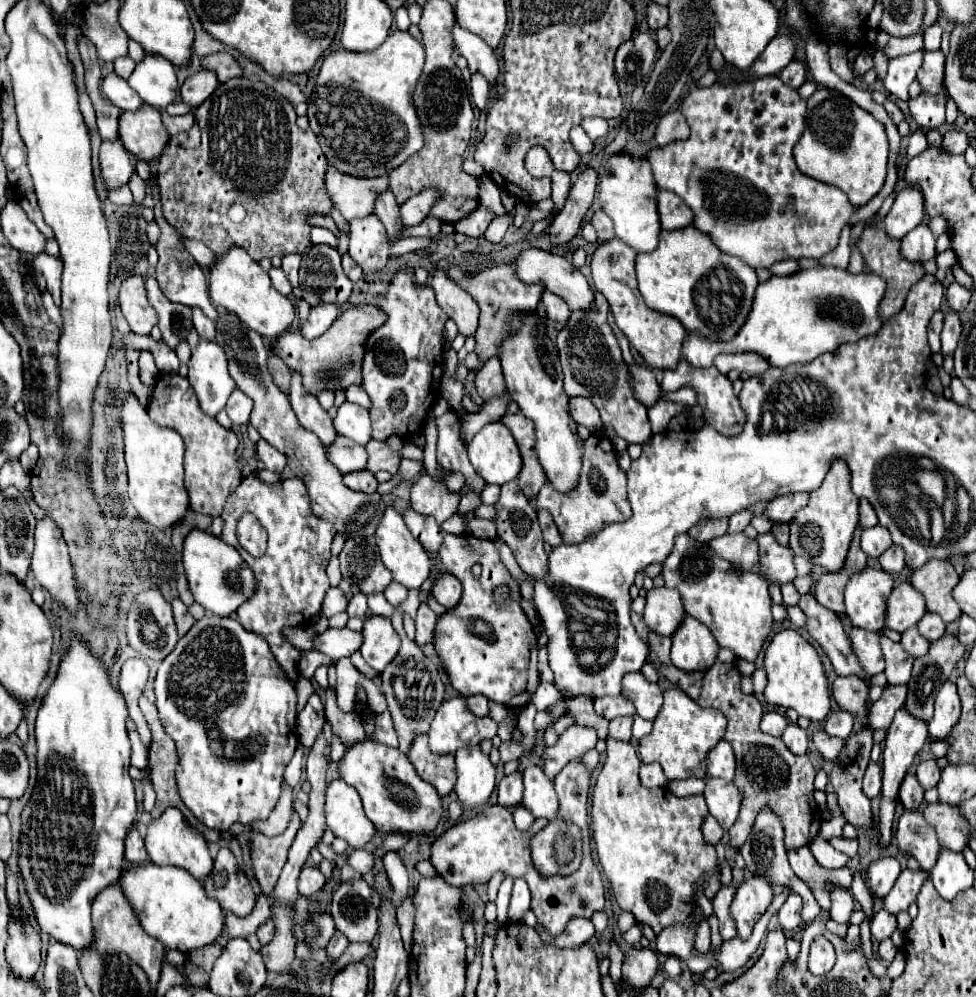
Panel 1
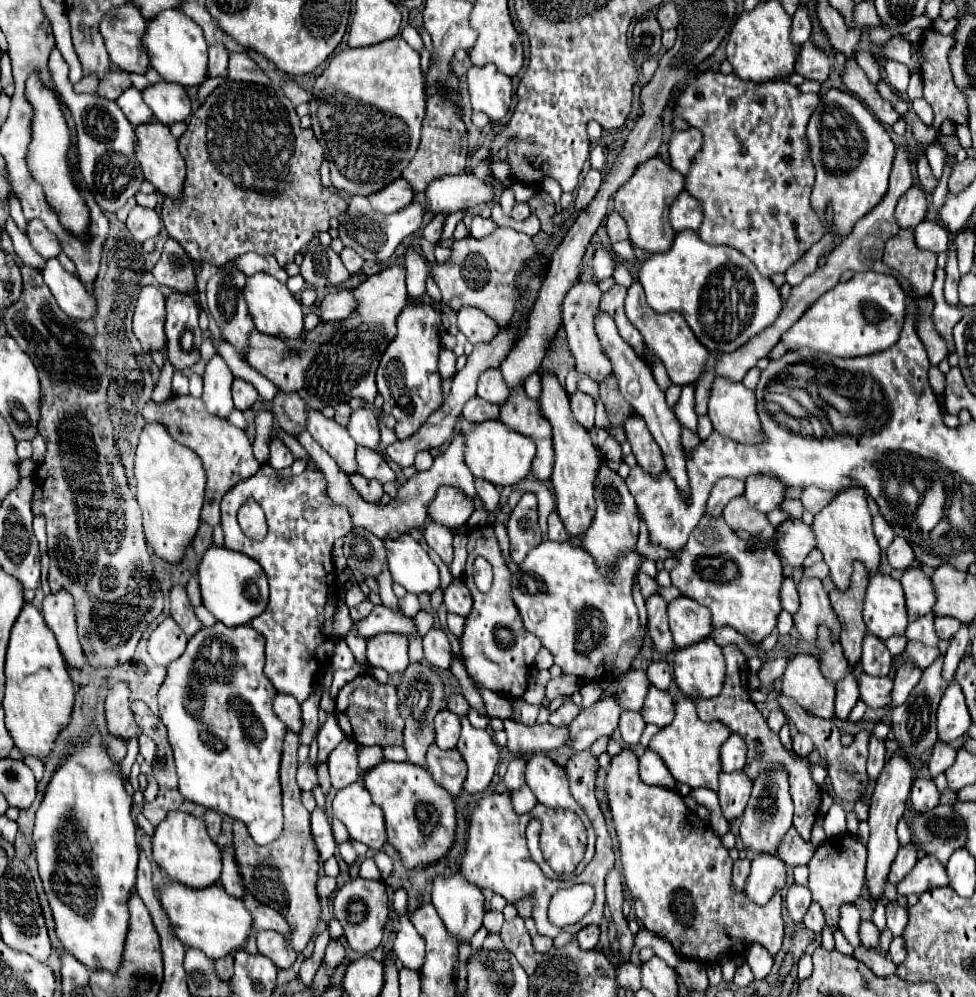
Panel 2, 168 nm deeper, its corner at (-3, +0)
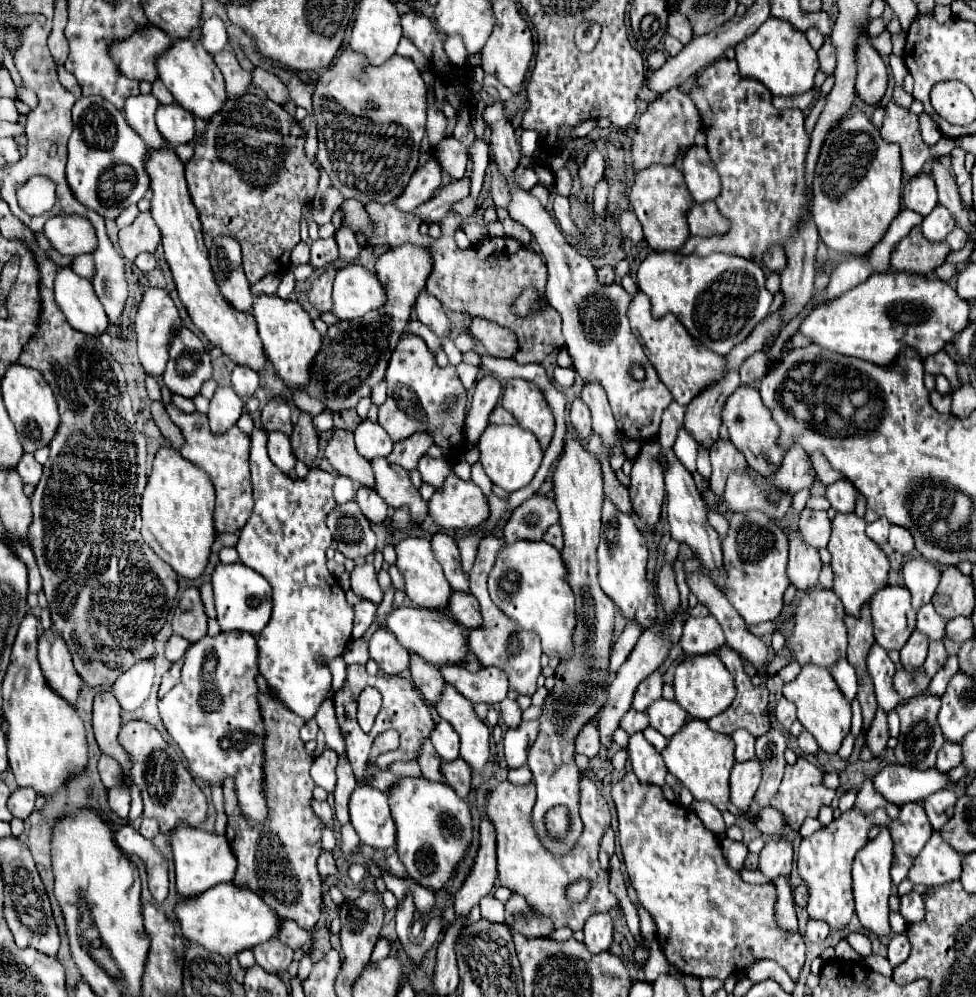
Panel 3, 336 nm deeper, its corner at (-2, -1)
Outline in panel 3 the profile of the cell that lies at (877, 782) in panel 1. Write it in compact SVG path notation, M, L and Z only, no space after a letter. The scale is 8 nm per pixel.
M878 710L872 726L866 732L866 746L870 748L874 758L880 758L880 754L886 750L886 742L888 742L888 722L886 722L886 712Z

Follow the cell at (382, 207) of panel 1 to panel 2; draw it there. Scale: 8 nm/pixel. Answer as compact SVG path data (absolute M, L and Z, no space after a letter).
M407 247L405 255L405 269L407 269L407 291L413 301L421 301L427 295L427 267L423 257L415 247Z

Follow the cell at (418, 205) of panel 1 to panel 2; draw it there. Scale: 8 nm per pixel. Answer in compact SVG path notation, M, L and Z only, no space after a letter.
M455 175L435 179L431 187L427 187L427 201L423 207L431 213L453 213L461 207L477 207L493 201L497 189L491 181L481 181L475 175Z

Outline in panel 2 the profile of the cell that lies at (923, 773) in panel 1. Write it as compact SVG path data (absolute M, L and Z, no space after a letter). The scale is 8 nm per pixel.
M943 741L935 743L933 755L931 755L931 761L929 761L931 777L937 777L937 775L945 773L955 763L955 757L957 757L957 751L949 743L943 743Z

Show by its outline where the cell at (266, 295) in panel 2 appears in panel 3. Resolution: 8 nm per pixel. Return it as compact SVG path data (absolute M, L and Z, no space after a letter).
M260 294L254 298L252 316L258 324L258 334L260 334L264 352L270 358L276 374L286 382L286 386L302 388L302 384L306 384L310 378L310 364L316 358L322 344L322 336L312 326L308 312L298 302L284 300L276 294L272 296Z

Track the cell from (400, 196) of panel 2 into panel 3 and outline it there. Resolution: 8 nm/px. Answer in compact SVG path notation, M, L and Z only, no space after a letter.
M430 160L426 166L418 168L418 172L414 172L414 176L410 178L410 184L406 186L406 192L402 192L398 200L394 200L394 206L398 206L398 210L402 212L412 212L416 206L430 200L440 186L440 172L442 170L436 160Z

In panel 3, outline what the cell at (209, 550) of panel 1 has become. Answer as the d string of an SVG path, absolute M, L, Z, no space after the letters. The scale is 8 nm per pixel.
M218 562L212 572L212 592L214 592L214 606L216 606L216 620L222 632L242 630L250 634L260 634L260 630L270 620L272 610L272 588L270 584L252 568L246 568L242 562L224 564Z

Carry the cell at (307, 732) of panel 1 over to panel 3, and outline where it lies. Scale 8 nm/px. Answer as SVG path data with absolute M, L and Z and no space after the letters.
M324 750L320 756L314 758L310 776L316 782L316 786L324 788L326 792L334 790L334 784L336 784L334 768L336 768L336 762L338 762L338 754L334 750Z

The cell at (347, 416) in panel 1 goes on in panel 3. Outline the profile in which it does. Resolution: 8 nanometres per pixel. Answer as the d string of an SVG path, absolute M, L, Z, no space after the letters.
M368 418L356 426L354 438L356 438L356 450L366 460L388 456L392 452L392 444L394 444L392 438L386 434L386 430L380 424Z

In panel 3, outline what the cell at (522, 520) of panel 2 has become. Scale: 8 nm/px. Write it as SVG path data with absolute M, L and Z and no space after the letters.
M534 494L512 512L504 528L504 542L506 544L514 544L518 540L538 542L542 540L548 526L556 522L558 522L556 504L546 496Z

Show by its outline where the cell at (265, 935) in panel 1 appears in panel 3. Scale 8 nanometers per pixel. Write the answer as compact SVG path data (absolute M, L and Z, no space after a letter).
M270 938L268 942L262 942L252 950L256 956L256 964L272 974L286 972L290 962L294 960L294 950L286 948L286 944L282 944L278 938Z

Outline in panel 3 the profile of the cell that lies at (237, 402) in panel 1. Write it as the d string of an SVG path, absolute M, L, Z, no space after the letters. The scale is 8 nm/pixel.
M234 366L232 386L240 398L250 398L258 390L258 374L246 366Z

